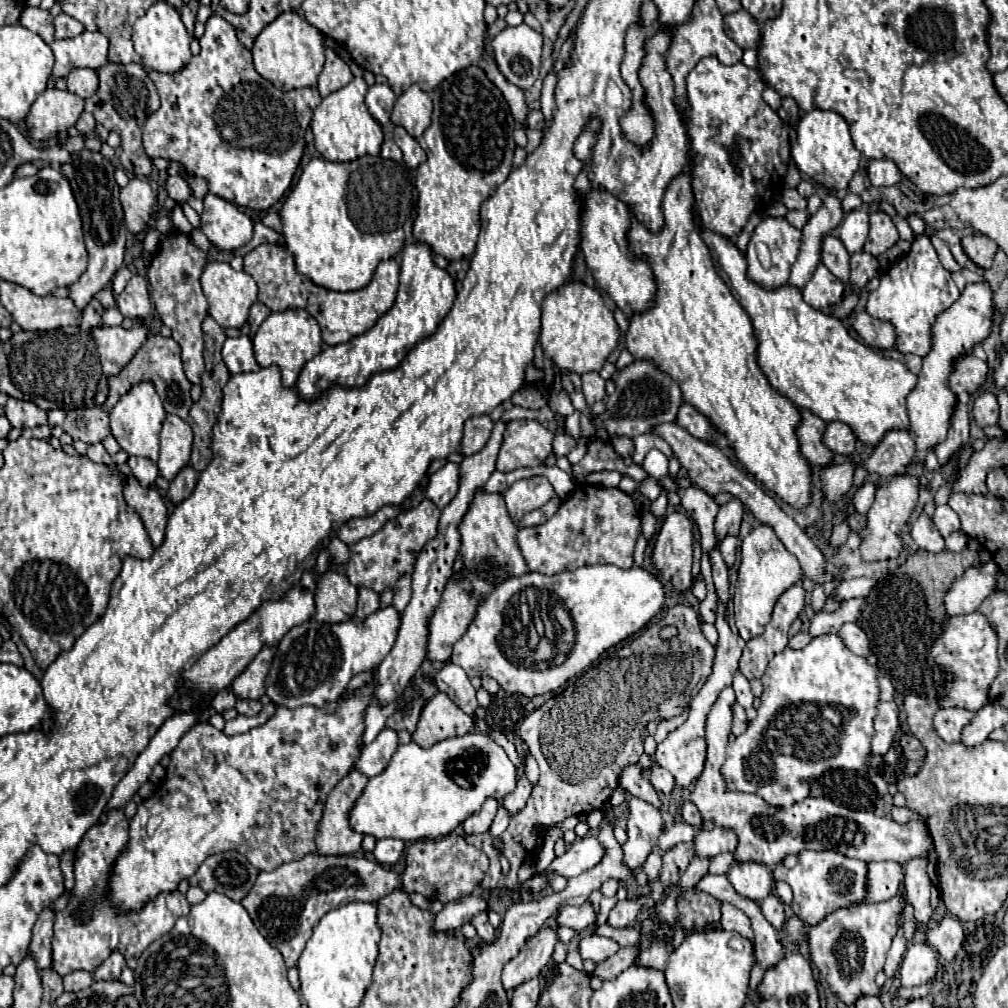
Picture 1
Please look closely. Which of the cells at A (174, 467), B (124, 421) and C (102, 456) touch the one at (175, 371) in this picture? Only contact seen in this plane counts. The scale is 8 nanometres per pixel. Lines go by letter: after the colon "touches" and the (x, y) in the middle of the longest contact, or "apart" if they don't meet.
A: touches (177, 415)
B: touches (154, 388)
C: apart

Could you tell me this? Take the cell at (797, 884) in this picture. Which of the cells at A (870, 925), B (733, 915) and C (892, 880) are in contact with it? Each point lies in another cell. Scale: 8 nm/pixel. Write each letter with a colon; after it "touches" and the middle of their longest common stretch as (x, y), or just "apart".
A: touches (835, 910)
B: apart
C: touches (867, 882)

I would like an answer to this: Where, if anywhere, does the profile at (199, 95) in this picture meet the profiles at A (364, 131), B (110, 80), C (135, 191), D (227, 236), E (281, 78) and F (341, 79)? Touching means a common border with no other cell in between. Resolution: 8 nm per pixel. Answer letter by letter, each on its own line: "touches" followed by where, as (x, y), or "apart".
A: touches (312, 112)
B: touches (149, 114)
C: apart
D: touches (224, 198)
E: touches (271, 82)
F: touches (318, 92)

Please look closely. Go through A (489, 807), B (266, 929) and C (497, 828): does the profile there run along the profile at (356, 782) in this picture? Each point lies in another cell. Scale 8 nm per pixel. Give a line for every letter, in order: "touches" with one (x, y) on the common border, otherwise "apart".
A: apart
B: touches (335, 855)
C: apart

